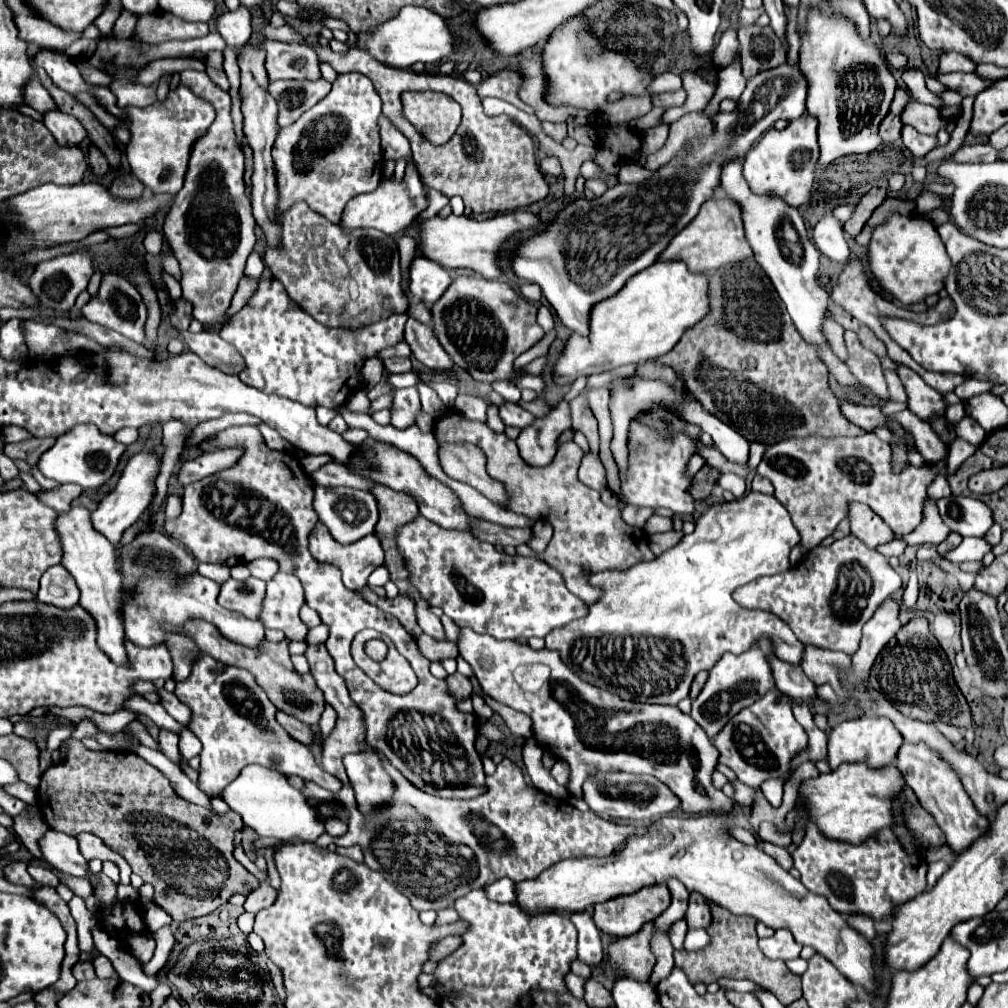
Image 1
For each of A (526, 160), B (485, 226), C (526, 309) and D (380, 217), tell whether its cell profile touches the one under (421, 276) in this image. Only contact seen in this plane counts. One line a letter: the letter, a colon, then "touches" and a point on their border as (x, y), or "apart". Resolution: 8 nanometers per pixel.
A: apart
B: touches (435, 261)
C: touches (439, 298)
D: apart

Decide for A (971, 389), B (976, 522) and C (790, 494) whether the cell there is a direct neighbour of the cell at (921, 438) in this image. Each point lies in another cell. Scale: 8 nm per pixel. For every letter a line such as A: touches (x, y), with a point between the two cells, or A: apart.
A: apart
B: apart
C: touches (938, 461)

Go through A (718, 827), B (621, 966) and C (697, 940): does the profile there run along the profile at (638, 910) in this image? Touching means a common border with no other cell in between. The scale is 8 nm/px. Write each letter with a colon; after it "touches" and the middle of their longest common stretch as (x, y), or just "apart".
A: touches (629, 893)
B: touches (636, 931)
C: apart

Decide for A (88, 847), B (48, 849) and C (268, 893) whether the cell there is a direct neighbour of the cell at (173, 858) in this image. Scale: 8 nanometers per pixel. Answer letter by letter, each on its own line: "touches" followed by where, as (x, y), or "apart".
A: touches (108, 847)
B: touches (62, 832)
C: touches (254, 889)

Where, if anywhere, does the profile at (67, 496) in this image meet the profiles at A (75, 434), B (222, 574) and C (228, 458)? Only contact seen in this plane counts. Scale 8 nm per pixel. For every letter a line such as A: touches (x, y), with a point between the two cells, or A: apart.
A: touches (73, 483)
B: apart
C: apart

